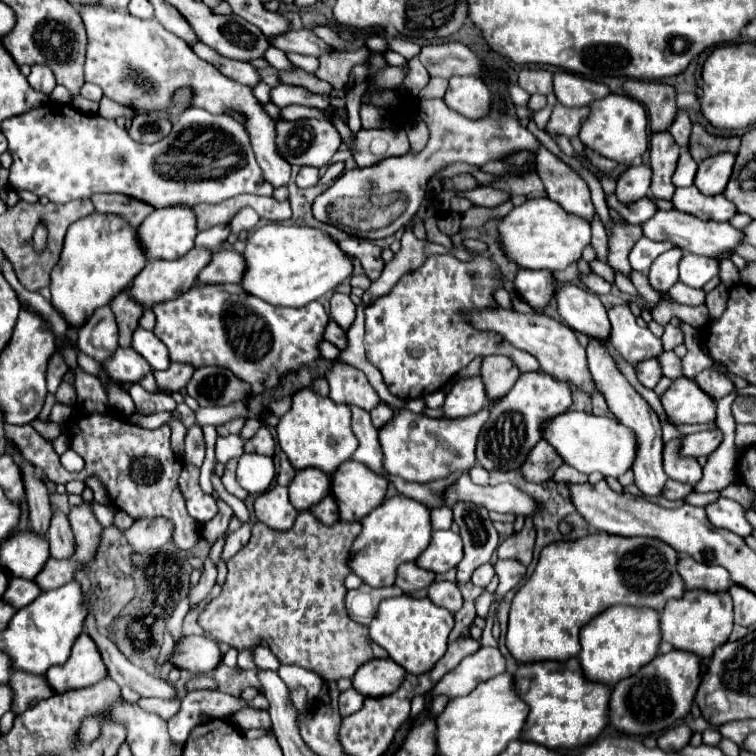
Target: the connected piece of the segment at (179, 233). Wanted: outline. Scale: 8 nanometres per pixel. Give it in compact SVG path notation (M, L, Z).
M189 206L159 208L143 220L137 236L149 260L177 260L193 248L195 216Z

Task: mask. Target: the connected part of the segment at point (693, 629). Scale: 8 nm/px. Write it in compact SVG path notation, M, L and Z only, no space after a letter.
M687 590L681 600L669 600L661 614L661 636L675 650L687 650L703 660L709 660L713 650L723 646L733 630L733 604L727 592L691 592Z

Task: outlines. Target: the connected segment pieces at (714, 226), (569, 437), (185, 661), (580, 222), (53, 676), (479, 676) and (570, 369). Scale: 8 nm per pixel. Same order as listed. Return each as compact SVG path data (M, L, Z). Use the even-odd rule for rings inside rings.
M659 210L647 224L643 224L643 236L651 240L667 240L681 248L683 252L709 256L709 258L721 258L723 254L733 254L737 246L745 242L743 230L733 228L729 222L713 222L713 220L699 220L697 216L679 212L679 210Z
M563 412L545 426L543 438L547 438L551 446L555 446L555 450L563 456L565 464L571 464L585 474L601 472L603 476L613 478L619 478L633 468L639 448L635 434L627 426L607 416L595 416L587 412Z
M181 636L175 642L173 654L167 662L175 668L185 668L193 674L209 672L221 662L219 644L207 636Z
M531 198L521 206L515 206L499 224L501 246L519 266L529 270L565 270L577 262L591 244L591 224L585 218L565 212L557 202L545 198Z
M87 634L75 640L67 664L61 664L59 668L49 668L45 672L45 680L57 694L73 688L87 688L91 684L97 684L105 676L107 668L99 656L95 642Z
M481 646L475 654L465 656L457 668L447 672L439 684L431 690L431 696L447 694L449 698L465 696L479 684L479 680L487 680L489 676L497 676L505 672L505 656L499 648L493 646Z
M497 308L497 310L491 310L491 312L479 312L473 316L471 320L477 328L487 328L487 330L493 330L497 334L501 334L505 340L509 340L513 346L533 354L539 364L541 364L541 370L551 374L555 380L559 382L565 382L569 386L575 386L577 390L593 396L597 394L597 386L593 382L593 376L587 368L587 356L585 356L585 348L579 344L575 332L549 318L549 316L541 316L541 314L521 314L521 312L513 312L513 310L505 310L505 308Z

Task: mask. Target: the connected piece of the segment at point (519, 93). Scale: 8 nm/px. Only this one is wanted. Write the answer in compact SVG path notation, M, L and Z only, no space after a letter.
M505 82L505 86L507 86L507 90L509 90L509 94L511 94L511 100L513 100L515 106L527 106L527 102L529 102L531 96L529 96L525 90L521 90L517 84L509 86L509 82Z

